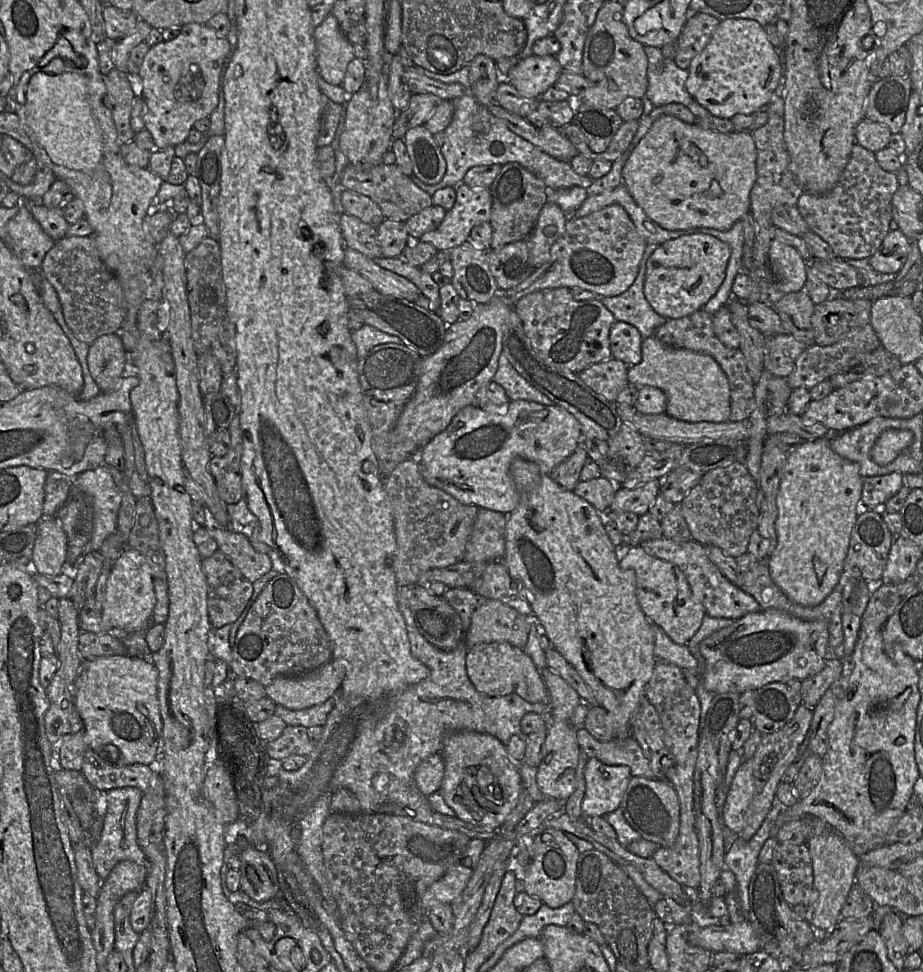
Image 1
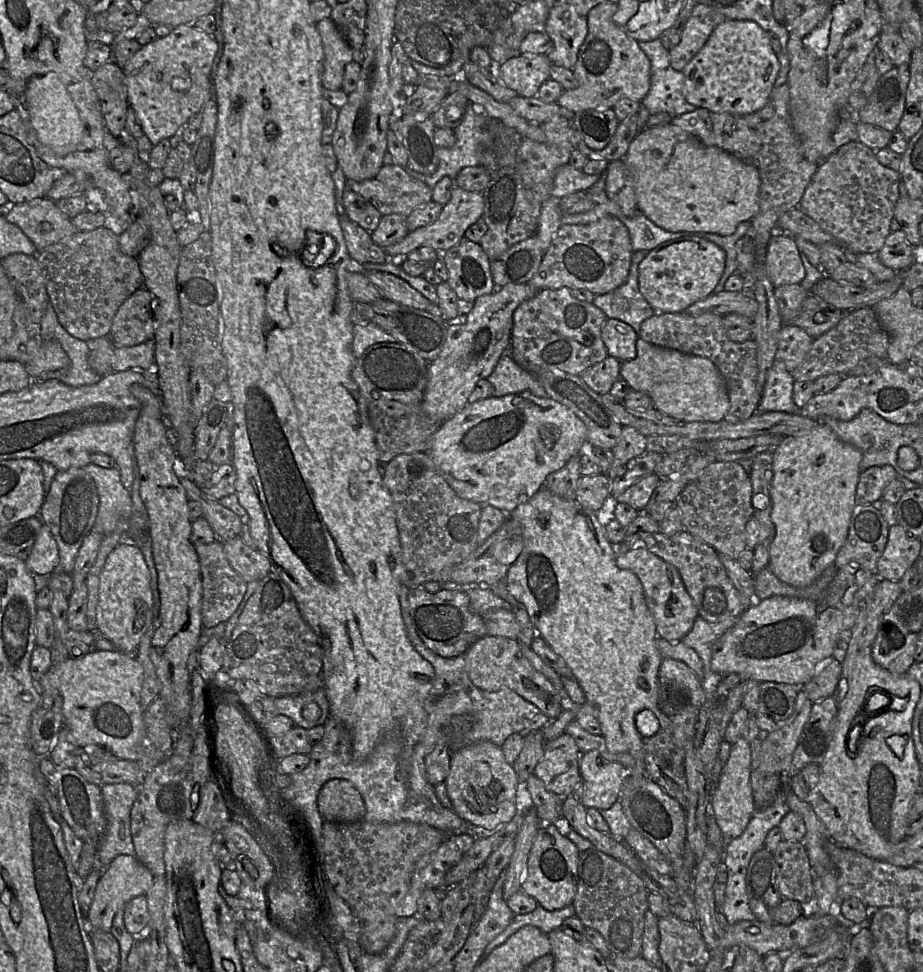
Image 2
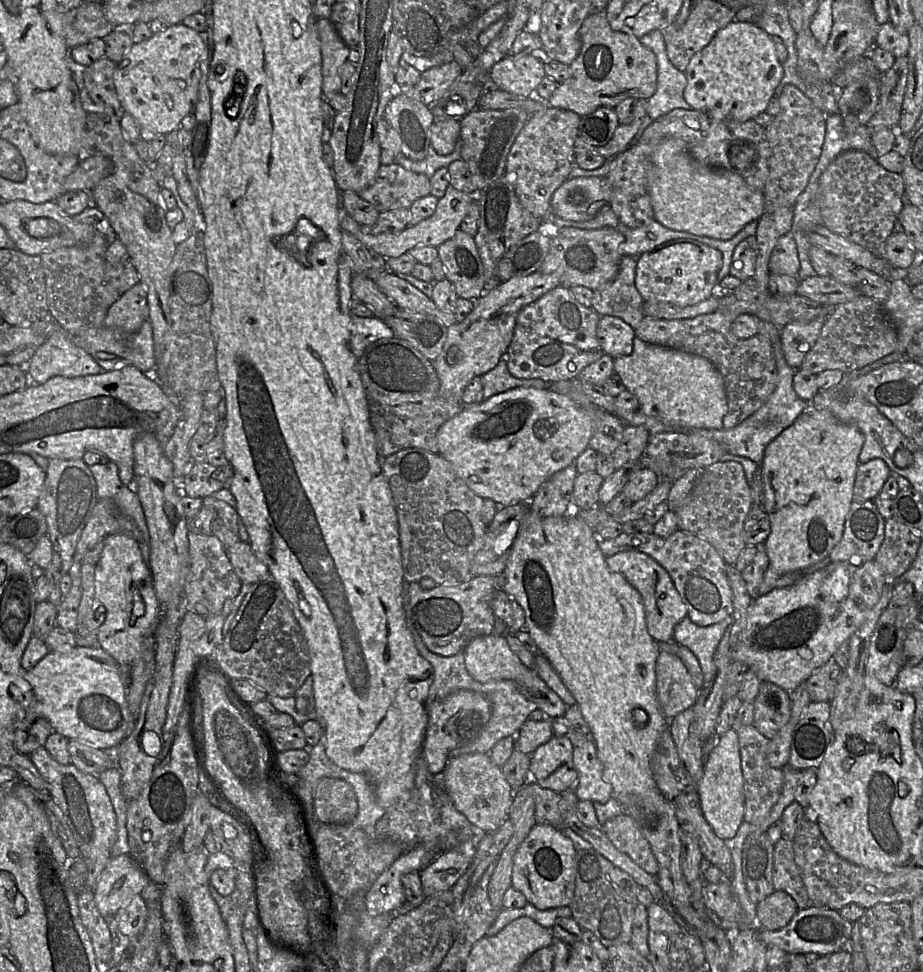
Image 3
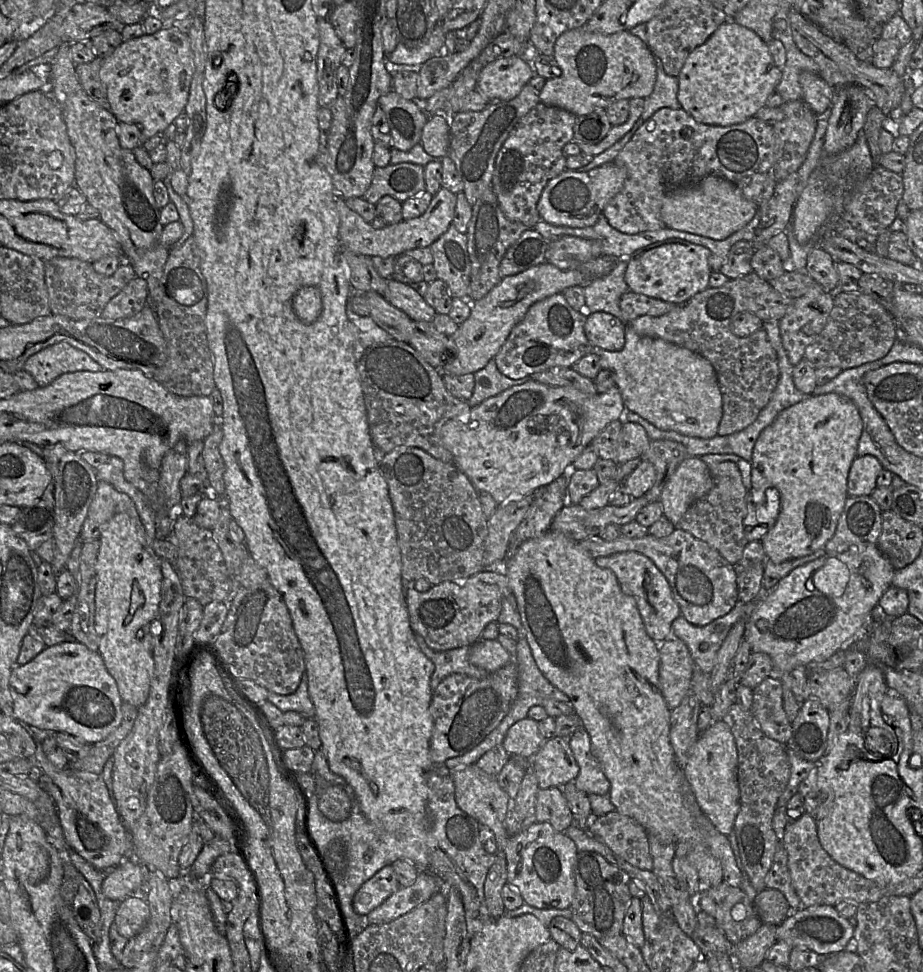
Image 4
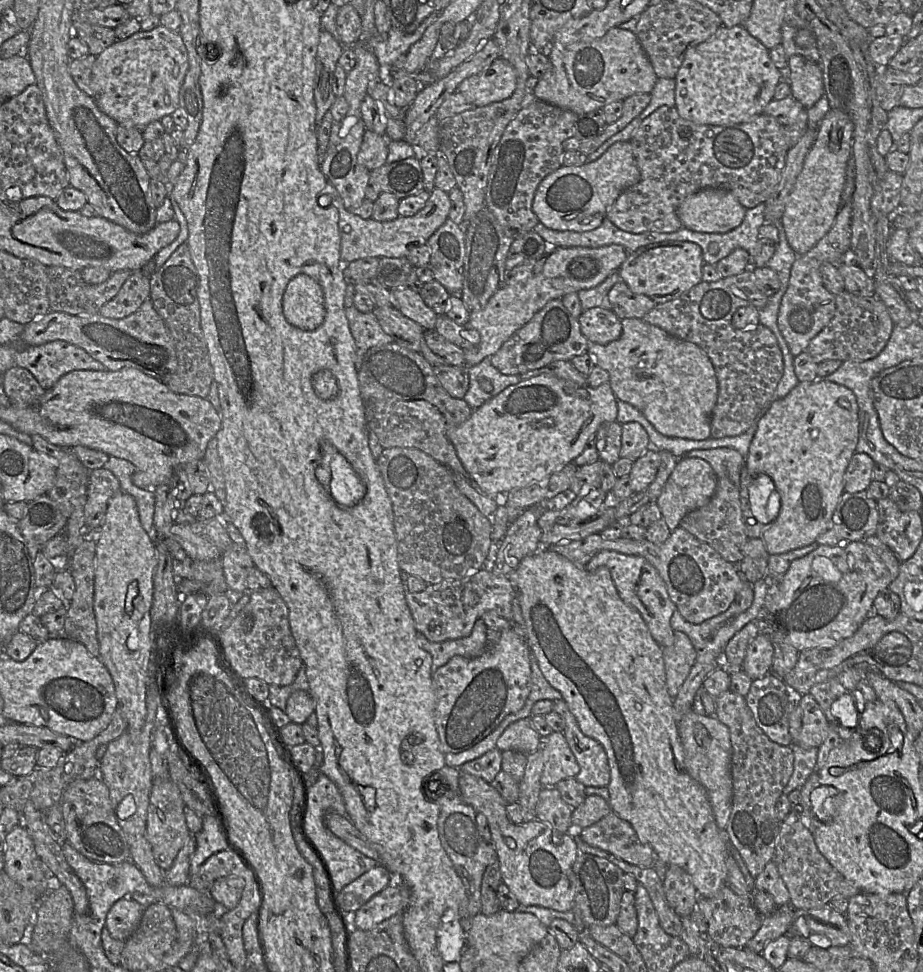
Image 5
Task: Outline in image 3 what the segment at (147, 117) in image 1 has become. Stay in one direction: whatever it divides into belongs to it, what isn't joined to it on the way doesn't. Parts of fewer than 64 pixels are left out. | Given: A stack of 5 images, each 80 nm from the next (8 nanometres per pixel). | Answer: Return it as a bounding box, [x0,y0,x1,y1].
[113,23,208,142]

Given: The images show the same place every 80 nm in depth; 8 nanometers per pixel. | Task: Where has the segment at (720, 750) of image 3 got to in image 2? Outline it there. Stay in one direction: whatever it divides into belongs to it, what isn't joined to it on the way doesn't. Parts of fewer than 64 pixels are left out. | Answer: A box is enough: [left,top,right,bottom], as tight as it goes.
[710,736,755,839]

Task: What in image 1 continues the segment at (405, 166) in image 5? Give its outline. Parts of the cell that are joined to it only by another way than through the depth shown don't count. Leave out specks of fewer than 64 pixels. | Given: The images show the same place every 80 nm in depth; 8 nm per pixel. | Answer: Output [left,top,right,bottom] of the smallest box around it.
[341,163,433,223]

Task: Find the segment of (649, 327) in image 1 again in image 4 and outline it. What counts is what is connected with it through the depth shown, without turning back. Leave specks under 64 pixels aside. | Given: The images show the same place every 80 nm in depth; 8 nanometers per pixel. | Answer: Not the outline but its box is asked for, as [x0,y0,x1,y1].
[584,258,630,323]

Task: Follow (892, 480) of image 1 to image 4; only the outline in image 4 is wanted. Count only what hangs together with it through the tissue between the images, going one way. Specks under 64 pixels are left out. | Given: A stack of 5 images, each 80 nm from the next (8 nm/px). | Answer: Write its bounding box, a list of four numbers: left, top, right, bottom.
[848,455,883,496]

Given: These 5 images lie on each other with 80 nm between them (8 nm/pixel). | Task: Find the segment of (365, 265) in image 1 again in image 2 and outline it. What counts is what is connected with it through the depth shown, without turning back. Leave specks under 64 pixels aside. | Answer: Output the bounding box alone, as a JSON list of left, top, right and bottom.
[364,272,431,310]

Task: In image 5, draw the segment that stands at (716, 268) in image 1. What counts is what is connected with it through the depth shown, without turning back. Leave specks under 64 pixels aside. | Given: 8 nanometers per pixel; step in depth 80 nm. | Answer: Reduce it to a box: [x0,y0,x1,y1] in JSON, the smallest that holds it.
[619,241,704,304]

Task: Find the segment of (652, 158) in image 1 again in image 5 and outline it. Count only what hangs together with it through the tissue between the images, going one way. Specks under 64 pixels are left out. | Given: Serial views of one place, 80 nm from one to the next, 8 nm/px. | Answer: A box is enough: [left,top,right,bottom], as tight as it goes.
[677,188,747,233]

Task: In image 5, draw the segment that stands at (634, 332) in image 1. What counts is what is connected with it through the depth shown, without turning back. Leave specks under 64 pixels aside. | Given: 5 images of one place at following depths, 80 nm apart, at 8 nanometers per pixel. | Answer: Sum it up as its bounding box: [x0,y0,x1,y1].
[578,307,622,345]

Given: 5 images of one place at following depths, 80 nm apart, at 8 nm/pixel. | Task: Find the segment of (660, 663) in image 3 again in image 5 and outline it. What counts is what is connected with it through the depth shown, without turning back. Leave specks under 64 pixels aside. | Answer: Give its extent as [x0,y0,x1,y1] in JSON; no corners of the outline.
[662,631,697,699]

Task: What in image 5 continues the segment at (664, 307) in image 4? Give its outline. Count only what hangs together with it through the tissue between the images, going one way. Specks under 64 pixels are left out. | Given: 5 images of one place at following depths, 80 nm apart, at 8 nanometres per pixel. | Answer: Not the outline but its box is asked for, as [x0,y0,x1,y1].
[608,280,657,320]

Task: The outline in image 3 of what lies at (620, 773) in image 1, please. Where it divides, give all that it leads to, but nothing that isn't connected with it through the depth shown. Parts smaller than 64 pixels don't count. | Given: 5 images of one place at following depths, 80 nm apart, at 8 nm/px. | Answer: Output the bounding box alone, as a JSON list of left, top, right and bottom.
[573,738,613,803]

